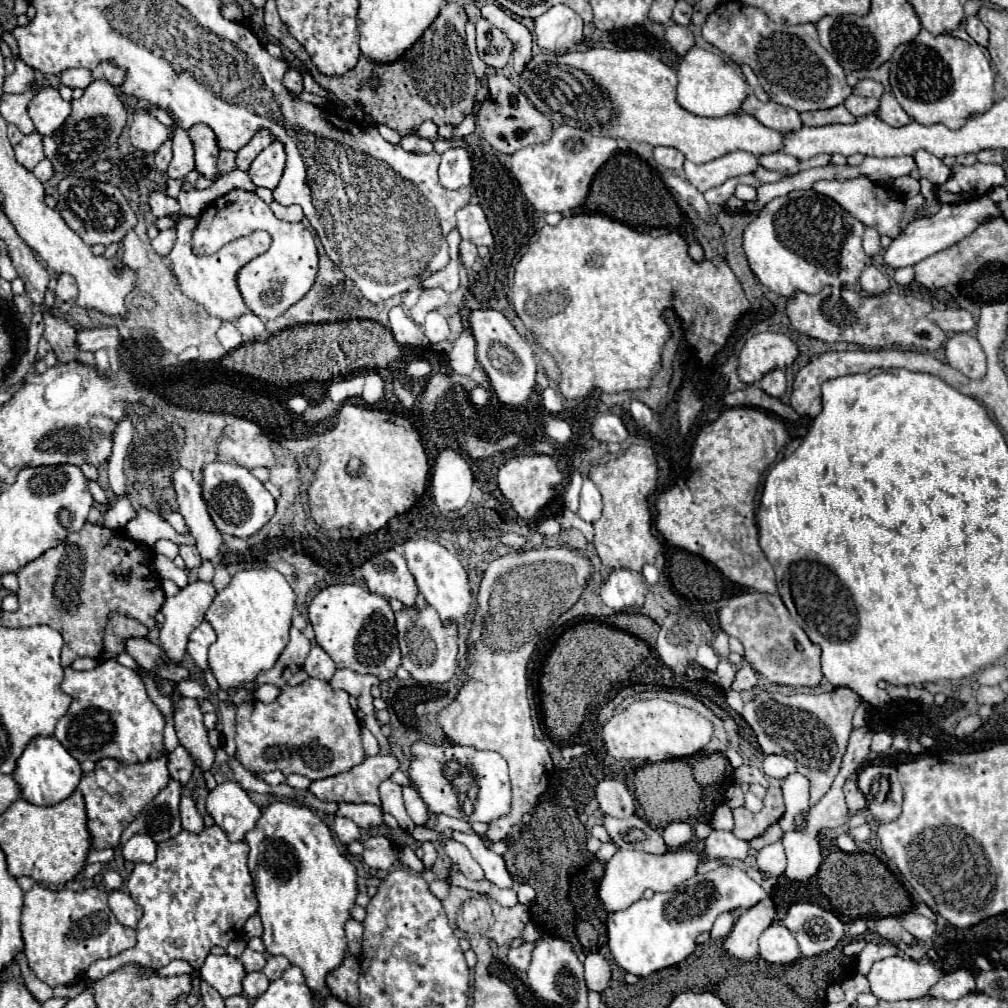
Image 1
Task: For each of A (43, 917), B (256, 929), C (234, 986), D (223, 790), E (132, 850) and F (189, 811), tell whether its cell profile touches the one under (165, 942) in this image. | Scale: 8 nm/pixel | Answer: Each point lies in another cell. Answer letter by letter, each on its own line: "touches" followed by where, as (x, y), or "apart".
A: touches (113, 956)
B: touches (245, 922)
C: touches (204, 961)
D: touches (226, 834)
E: touches (150, 861)
F: touches (194, 832)

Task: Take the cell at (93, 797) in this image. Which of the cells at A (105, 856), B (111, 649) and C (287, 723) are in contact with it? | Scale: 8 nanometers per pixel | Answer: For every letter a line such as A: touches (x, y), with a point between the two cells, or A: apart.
A: touches (103, 849)
B: apart
C: apart

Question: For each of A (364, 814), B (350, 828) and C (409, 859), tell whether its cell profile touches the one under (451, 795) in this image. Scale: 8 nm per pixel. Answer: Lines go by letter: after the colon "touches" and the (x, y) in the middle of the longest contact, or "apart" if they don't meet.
A: apart
B: apart
C: apart

